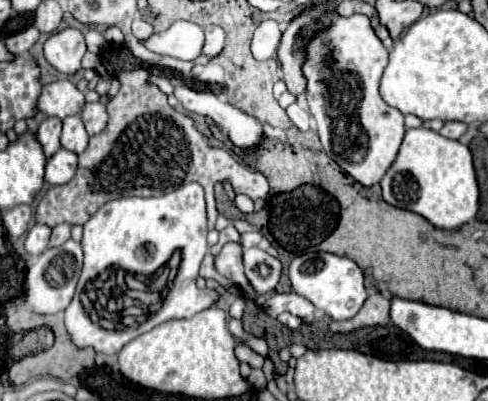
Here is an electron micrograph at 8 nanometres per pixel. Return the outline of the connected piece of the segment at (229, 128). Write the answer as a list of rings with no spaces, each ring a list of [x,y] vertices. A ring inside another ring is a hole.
[[[174,83],[174,95],[188,113],[198,113],[216,121],[216,125],[240,149],[254,149],[264,139],[262,125],[254,117],[232,107],[210,91],[194,91],[184,83]]]

